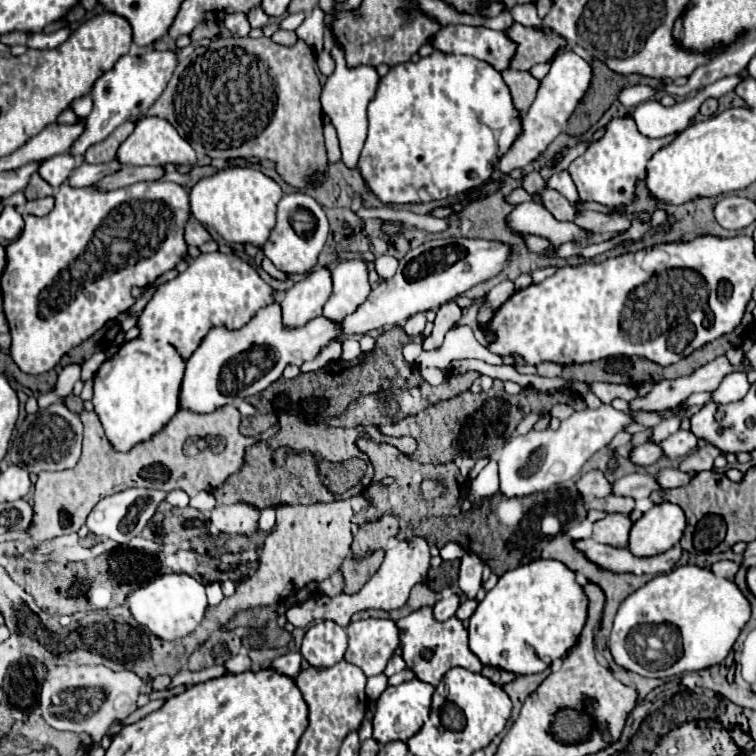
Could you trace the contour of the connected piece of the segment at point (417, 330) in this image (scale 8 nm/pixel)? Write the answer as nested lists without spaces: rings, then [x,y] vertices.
[[[414,314],[404,324],[404,330],[406,330],[408,336],[418,336],[418,334],[422,334],[424,326],[426,326],[426,316],[424,314]]]

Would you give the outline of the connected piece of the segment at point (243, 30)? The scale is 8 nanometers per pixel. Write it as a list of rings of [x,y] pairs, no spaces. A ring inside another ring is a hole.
[[[244,14],[226,16],[226,18],[224,18],[224,26],[226,26],[232,34],[236,34],[236,36],[248,36],[248,32],[250,32],[250,24],[248,24],[248,20],[246,20]]]

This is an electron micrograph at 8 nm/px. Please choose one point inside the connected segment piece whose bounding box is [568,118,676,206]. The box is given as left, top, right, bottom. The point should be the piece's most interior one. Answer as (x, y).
(607, 172)

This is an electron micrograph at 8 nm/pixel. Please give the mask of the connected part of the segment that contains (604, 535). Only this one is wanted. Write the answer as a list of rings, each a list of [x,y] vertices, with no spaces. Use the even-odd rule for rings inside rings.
[[[606,514],[604,520],[598,520],[592,530],[592,538],[602,544],[616,548],[628,548],[628,534],[632,520],[626,514]]]

